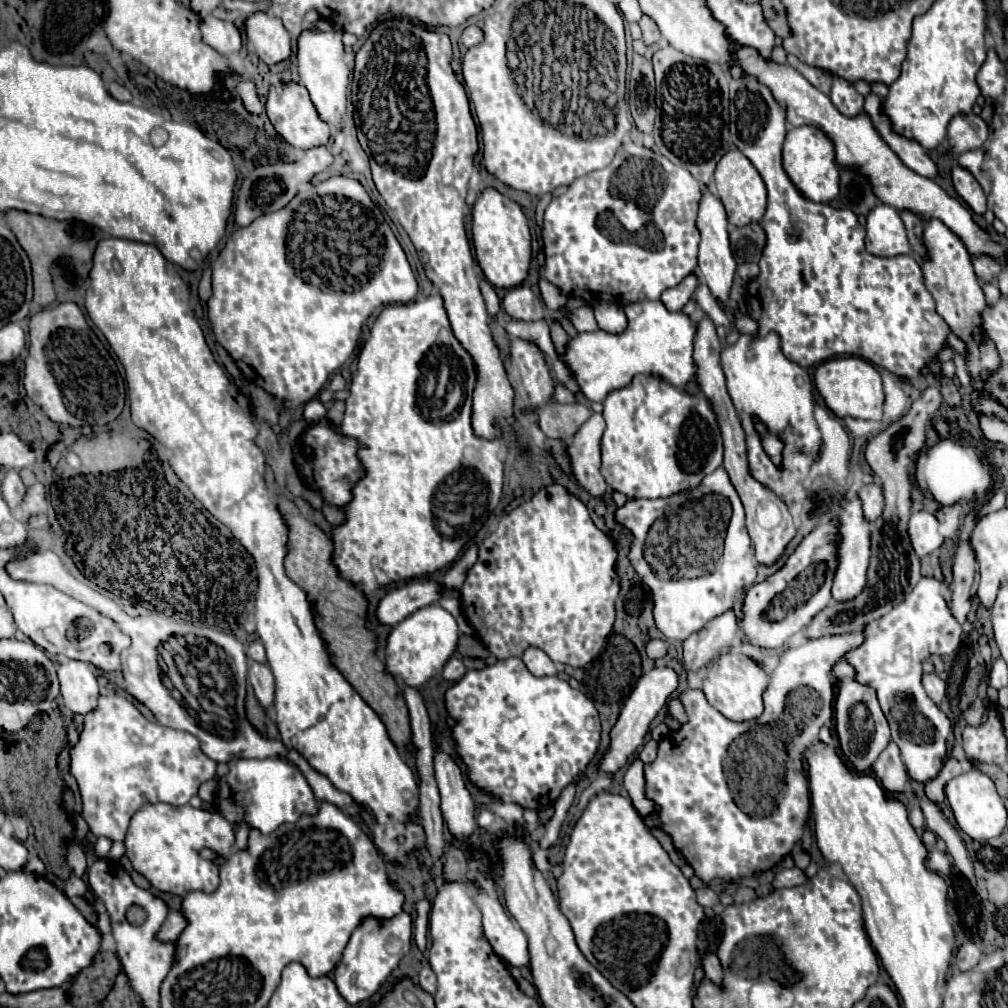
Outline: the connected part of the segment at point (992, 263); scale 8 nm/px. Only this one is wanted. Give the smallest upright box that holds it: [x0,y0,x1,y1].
[973,254,1001,280]

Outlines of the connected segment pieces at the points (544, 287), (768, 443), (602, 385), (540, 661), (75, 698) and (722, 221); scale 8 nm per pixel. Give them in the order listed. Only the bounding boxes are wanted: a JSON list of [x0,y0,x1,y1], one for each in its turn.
[[538,278,567,310],[753,416,785,466],[561,302,697,402],[521,648,557,676],[59,660,99,714],[695,190,737,306]]

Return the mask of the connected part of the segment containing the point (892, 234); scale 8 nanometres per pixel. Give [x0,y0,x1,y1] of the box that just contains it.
[867,204,911,256]

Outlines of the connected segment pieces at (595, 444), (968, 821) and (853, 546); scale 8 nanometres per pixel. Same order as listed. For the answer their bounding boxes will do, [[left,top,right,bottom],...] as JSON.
[[569,414,607,496],[945,770,1007,840],[833,498,869,602]]

